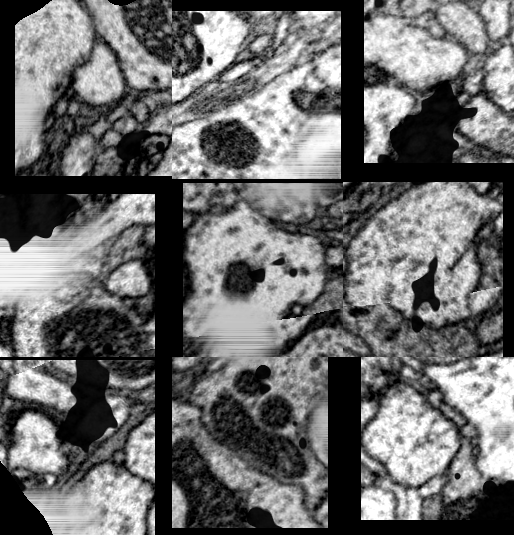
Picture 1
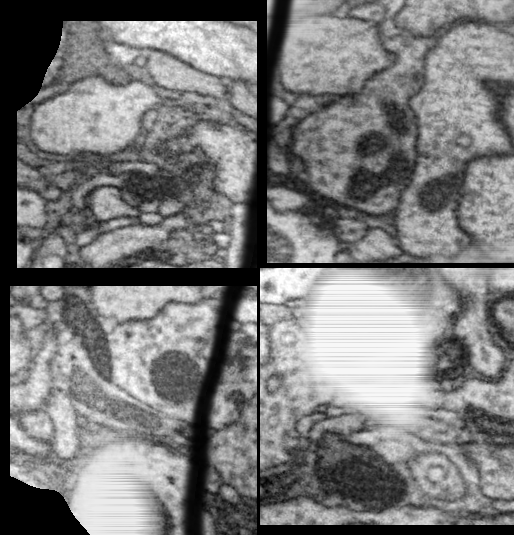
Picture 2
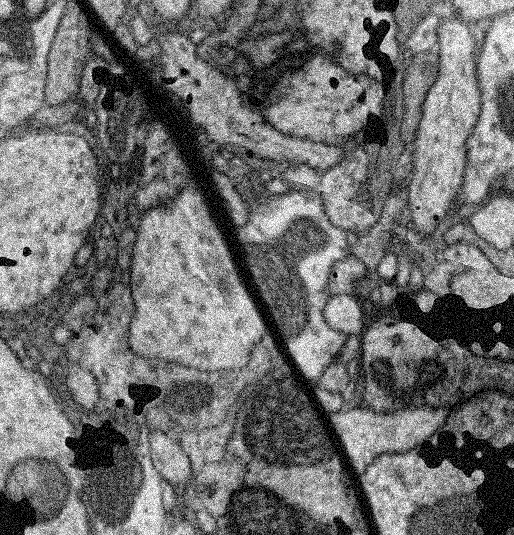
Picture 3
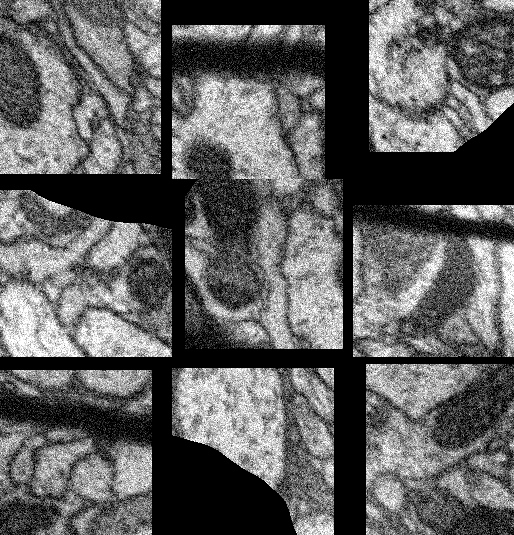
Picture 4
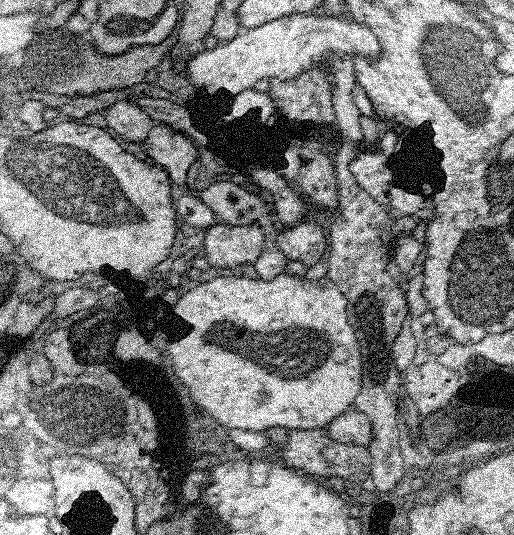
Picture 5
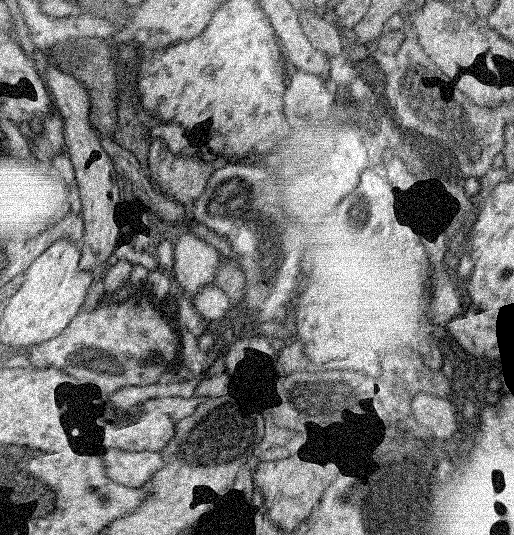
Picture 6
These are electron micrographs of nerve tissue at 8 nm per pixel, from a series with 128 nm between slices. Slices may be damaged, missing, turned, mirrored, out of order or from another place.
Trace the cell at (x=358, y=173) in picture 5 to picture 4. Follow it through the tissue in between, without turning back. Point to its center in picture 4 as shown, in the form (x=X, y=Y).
(x=24, y=463)

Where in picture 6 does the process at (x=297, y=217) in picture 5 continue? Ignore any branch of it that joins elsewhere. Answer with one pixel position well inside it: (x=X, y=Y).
(x=165, y=255)

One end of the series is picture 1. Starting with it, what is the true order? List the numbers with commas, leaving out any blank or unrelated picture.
1, 2, 3, 6, 4, 5

